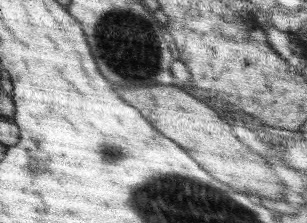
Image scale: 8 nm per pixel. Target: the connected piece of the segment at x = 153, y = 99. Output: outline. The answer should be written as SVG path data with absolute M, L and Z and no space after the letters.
M172 84L169 86L150 85L150 87L130 87L130 89L114 85L114 89L116 89L116 93L120 93L120 97L124 99L124 101L128 101L130 105L136 105L136 109L138 109L156 129L160 129L160 133L164 133L168 139L176 141L180 147L184 147L184 149L188 151L188 155L190 155L194 161L198 161L198 165L200 165L202 169L206 169L206 171L208 171L212 177L216 177L218 181L222 181L222 183L234 187L236 191L258 193L258 197L271 200L287 199L285 201L290 201L286 195L282 194L284 185L282 185L282 183L278 181L278 177L272 173L270 164L266 163L260 155L256 155L254 151L250 151L246 145L242 145L242 143L234 137L234 133L232 133L232 129L230 129L230 125L228 125L226 121L222 121L208 105L204 105L204 103L198 101L196 97L188 95L183 88Z

